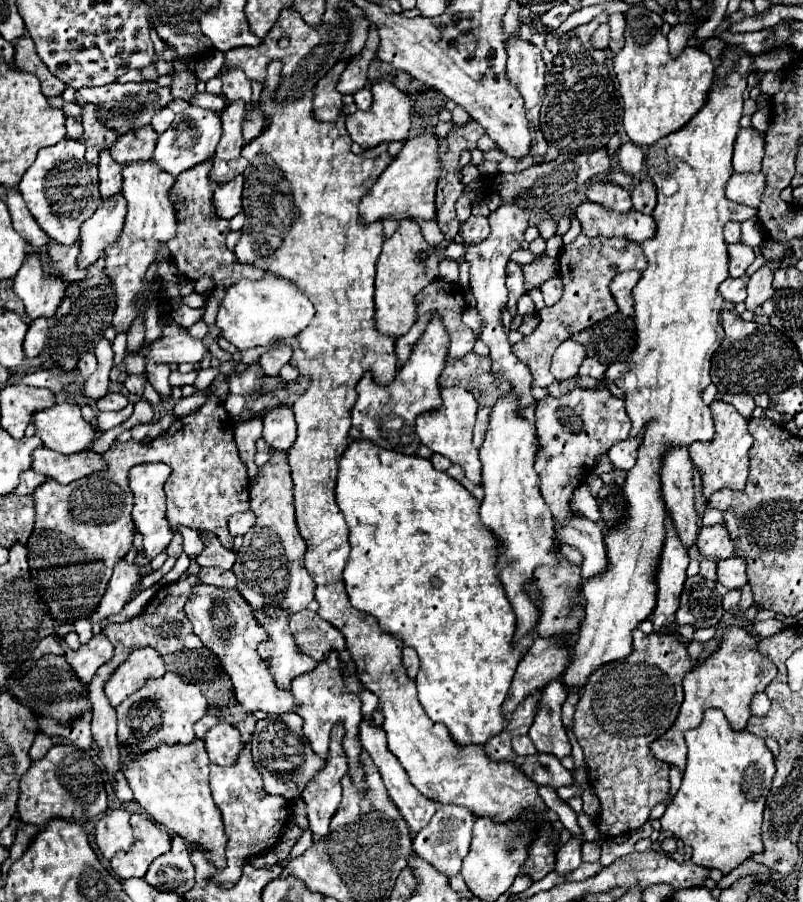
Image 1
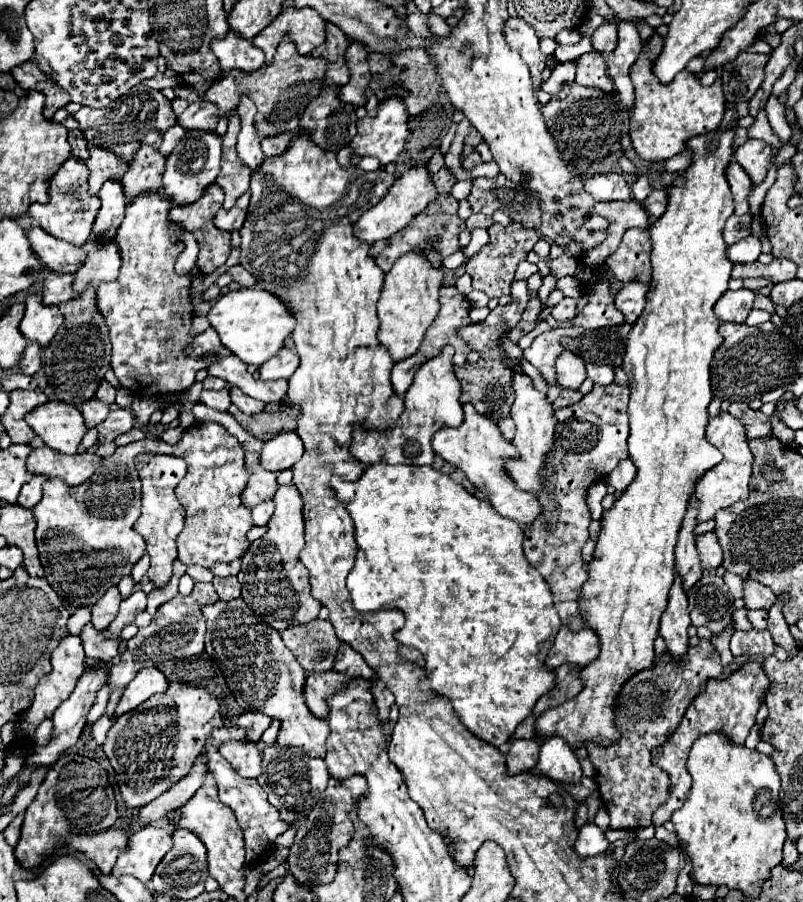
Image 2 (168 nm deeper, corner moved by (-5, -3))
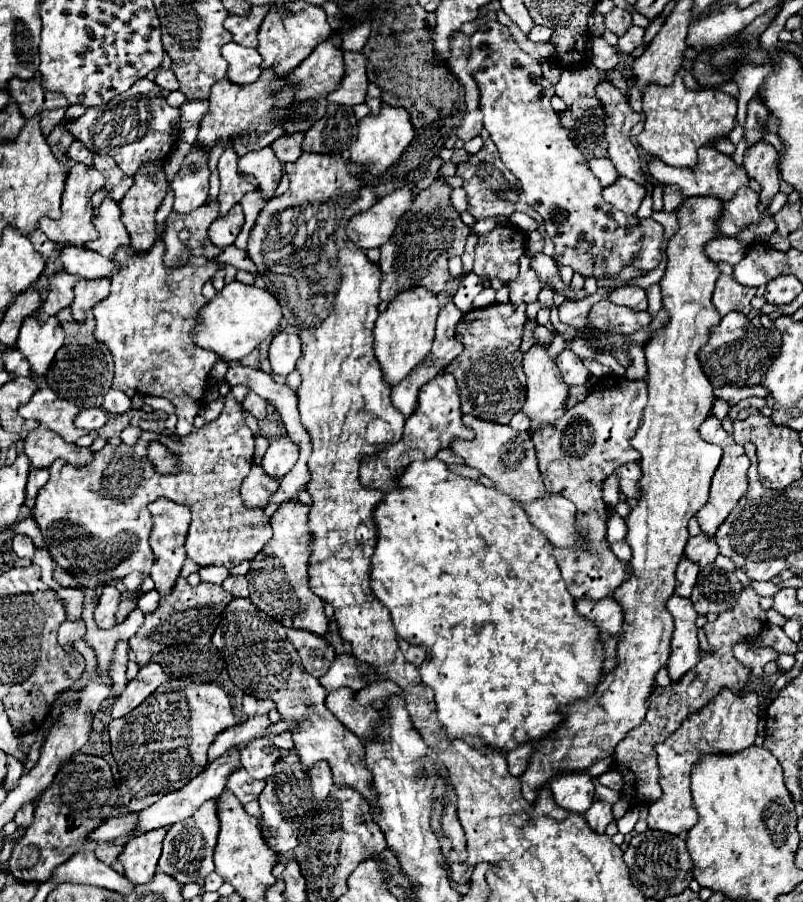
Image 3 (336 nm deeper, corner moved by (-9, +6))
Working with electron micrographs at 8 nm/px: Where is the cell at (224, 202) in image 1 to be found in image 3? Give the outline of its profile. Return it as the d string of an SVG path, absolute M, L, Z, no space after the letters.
M235 204L235 208L231 208L231 212L223 218L217 218L211 228L209 228L209 240L217 246L217 248L225 248L231 246L237 238L237 234L243 228L243 210L241 204Z

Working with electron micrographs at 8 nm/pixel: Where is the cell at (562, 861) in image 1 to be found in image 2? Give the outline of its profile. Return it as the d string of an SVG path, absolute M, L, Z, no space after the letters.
M587 823L587 825L581 827L579 837L577 837L577 841L575 841L575 851L577 851L581 857L599 855L599 853L603 853L607 847L609 847L609 841L605 839L603 831L601 831L597 825Z

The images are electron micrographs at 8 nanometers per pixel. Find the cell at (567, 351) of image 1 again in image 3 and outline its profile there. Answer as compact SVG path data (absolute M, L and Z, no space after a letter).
M563 350L559 356L557 356L557 366L563 374L563 380L565 384L569 386L577 386L577 384L585 384L587 378L589 378L589 372L587 368L583 366L581 358L575 356L571 350Z

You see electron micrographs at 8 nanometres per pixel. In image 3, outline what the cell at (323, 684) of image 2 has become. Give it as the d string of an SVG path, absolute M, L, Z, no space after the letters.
M339 688L335 692L329 692L325 704L361 740L363 736L367 736L367 732L371 732L371 728L375 728L375 724L379 724L381 718L381 714L375 708L361 706L355 700L355 692L349 688Z

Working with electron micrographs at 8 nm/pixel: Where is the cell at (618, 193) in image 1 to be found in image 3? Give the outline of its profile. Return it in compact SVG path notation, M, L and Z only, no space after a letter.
M591 158L591 160L587 162L587 166L589 166L591 172L599 178L601 186L613 184L615 178L619 178L619 174L615 172L615 166L611 164L609 158Z

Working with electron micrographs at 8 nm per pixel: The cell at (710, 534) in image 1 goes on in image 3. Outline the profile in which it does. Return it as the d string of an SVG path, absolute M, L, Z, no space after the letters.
M699 534L699 536L689 538L689 544L687 544L687 548L685 548L685 556L687 556L691 562L699 564L701 568L705 568L707 564L715 562L717 554L719 554L717 542L715 542L713 538L707 538L705 534Z

